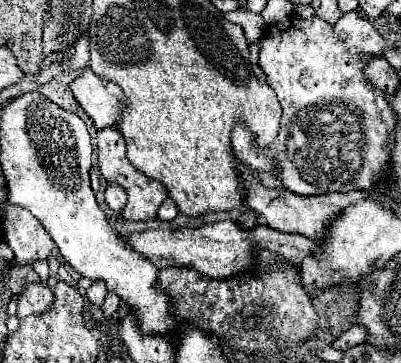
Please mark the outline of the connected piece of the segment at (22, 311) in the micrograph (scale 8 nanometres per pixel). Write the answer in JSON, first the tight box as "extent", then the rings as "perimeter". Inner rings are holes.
{"extent":[17,282,53,318],"perimeter":[[[31,282],[25,286],[23,292],[19,292],[17,300],[17,318],[43,312],[53,302],[53,292],[43,282]]]}

